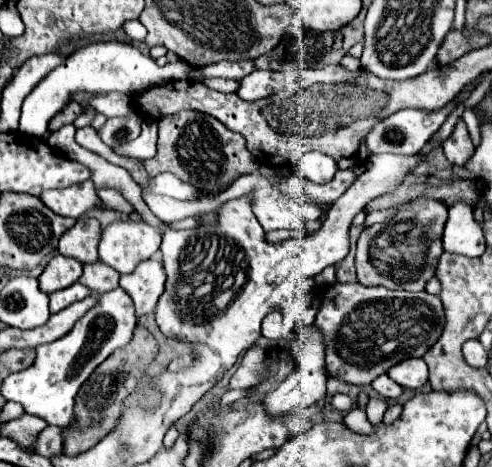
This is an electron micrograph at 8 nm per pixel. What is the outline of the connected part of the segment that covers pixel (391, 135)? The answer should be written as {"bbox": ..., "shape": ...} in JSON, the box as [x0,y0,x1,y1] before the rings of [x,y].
{"bbox":[365,102,457,156],"shape":[[[451,102],[447,106],[443,106],[441,110],[399,110],[395,114],[391,114],[389,118],[381,120],[379,124],[375,124],[375,128],[371,128],[371,132],[367,132],[365,136],[365,144],[369,154],[381,154],[381,152],[389,152],[389,154],[403,154],[403,156],[413,156],[419,154],[423,150],[423,146],[431,140],[431,136],[441,128],[441,124],[447,120],[447,116],[453,112],[453,108],[457,106],[457,102]]]}

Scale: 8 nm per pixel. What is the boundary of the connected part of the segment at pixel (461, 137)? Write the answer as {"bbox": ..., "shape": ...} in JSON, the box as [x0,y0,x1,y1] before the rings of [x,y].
{"bbox":[443,122,475,166],"shape":[[[459,122],[455,132],[443,142],[443,152],[445,152],[445,158],[449,160],[449,164],[453,164],[453,166],[463,166],[467,162],[467,156],[471,156],[471,152],[475,152],[475,146],[473,146],[463,122]]]}

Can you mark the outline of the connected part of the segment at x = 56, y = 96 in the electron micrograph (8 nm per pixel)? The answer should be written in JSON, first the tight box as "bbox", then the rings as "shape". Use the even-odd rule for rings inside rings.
{"bbox":[19,40,189,138],"shape":[[[107,40],[107,42],[91,42],[83,48],[77,48],[67,56],[67,60],[49,72],[23,100],[23,112],[19,122],[19,132],[41,138],[47,132],[49,120],[67,106],[73,92],[89,92],[89,94],[105,94],[105,92],[123,92],[123,94],[139,94],[155,84],[165,84],[169,80],[187,78],[189,66],[185,62],[175,62],[167,66],[157,66],[153,58],[141,54],[135,44]]]}

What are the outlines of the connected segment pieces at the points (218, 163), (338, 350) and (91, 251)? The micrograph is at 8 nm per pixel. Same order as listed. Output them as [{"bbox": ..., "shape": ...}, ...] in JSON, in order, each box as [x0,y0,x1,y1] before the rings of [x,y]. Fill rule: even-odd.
[{"bbox":[145,112,257,194],"shape":[[[179,112],[175,116],[159,120],[157,154],[155,158],[145,160],[145,168],[151,178],[161,172],[171,172],[181,182],[199,188],[199,192],[217,194],[225,190],[239,176],[257,170],[257,164],[249,154],[249,150],[245,148],[245,138],[241,134],[231,132],[211,116],[199,112]]]},{"bbox":[315,284,445,384],"shape":[[[333,284],[319,292],[321,308],[315,326],[325,334],[327,344],[327,374],[335,376],[347,384],[371,384],[377,376],[387,372],[391,366],[407,358],[421,358],[441,336],[445,326],[445,314],[439,296],[427,292],[407,292],[407,290],[387,290],[383,286],[361,286],[361,284]]]},{"bbox":[59,218,101,264],"shape":[[[95,218],[77,220],[73,228],[69,228],[59,240],[59,254],[71,256],[81,264],[97,262],[97,244],[101,240],[101,226]]]}]

